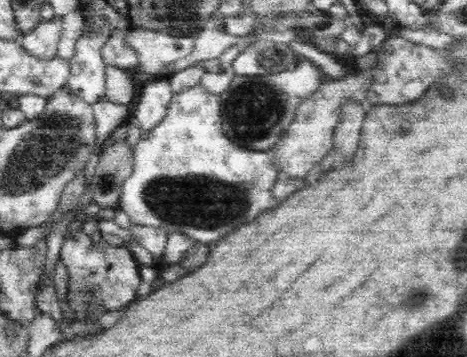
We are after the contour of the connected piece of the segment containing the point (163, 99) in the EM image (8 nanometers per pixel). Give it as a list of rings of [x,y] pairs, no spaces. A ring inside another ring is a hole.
[[[162,73],[159,77],[147,79],[139,90],[135,106],[135,122],[142,128],[153,127],[165,115],[165,107],[171,101],[173,85],[169,74]]]

